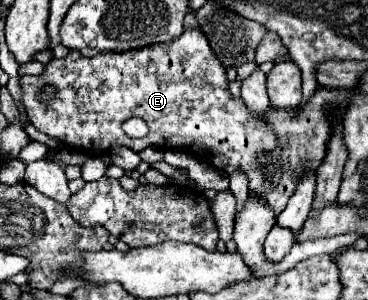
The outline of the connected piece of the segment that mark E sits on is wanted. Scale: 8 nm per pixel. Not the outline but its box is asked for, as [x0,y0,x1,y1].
[20,28,348,214]

